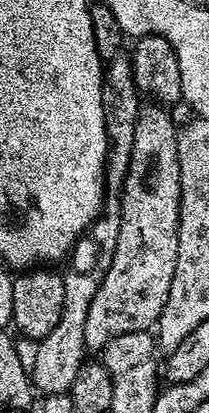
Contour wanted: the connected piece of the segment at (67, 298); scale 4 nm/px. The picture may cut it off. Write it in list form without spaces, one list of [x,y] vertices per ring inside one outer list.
[[[128,55],[117,56],[113,61],[108,61],[107,67],[103,72],[103,102],[105,103],[105,136],[109,139],[109,148],[105,151],[105,203],[97,217],[91,225],[93,232],[93,244],[97,247],[97,268],[89,268],[86,272],[68,272],[64,273],[63,282],[63,315],[59,318],[59,326],[51,330],[38,343],[38,354],[35,364],[31,369],[31,384],[34,389],[40,390],[45,396],[64,396],[69,388],[75,382],[75,378],[81,373],[82,364],[87,360],[87,349],[84,342],[84,327],[87,321],[87,312],[90,309],[91,300],[95,297],[95,292],[99,290],[101,279],[104,278],[111,264],[112,255],[115,253],[115,246],[119,237],[121,202],[118,197],[122,195],[122,188],[125,182],[125,176],[128,174],[128,167],[131,166],[132,147],[135,143],[135,126],[137,116],[143,109],[143,100],[137,90],[137,83],[133,77],[133,62]]]

